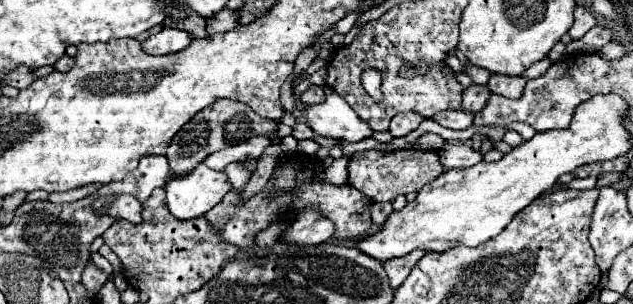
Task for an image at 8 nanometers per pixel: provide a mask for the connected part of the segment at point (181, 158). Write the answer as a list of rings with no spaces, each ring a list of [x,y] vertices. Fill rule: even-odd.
[[[217,99],[213,105],[205,107],[201,113],[197,113],[197,117],[193,117],[193,121],[187,121],[181,129],[181,133],[177,133],[177,137],[173,137],[165,157],[169,159],[169,169],[171,173],[189,173],[191,169],[195,169],[207,155],[225,149],[229,145],[237,145],[243,143],[251,137],[257,135],[267,135],[269,139],[273,139],[273,145],[279,145],[277,141],[277,121],[269,121],[263,119],[261,115],[257,115],[251,107],[247,107],[241,101],[229,101],[229,99]]]

